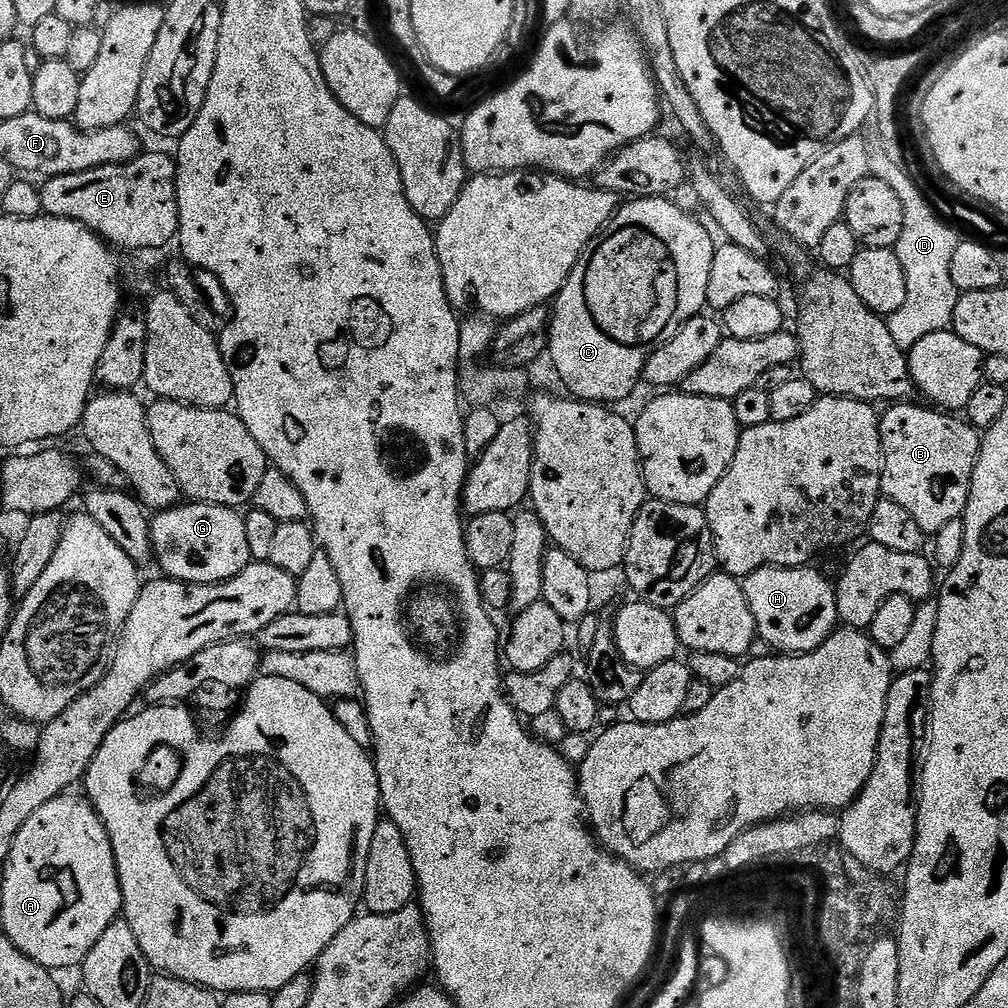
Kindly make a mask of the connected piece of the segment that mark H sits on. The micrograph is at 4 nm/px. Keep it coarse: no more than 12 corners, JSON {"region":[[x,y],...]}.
{"region":[[816,566],[743,577],[757,633],[780,654],[813,652],[838,627]]}

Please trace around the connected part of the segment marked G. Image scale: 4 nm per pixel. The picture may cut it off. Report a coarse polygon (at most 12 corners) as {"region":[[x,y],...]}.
{"region":[[181,502],[151,517],[165,577],[220,584],[253,563],[243,515]]}

